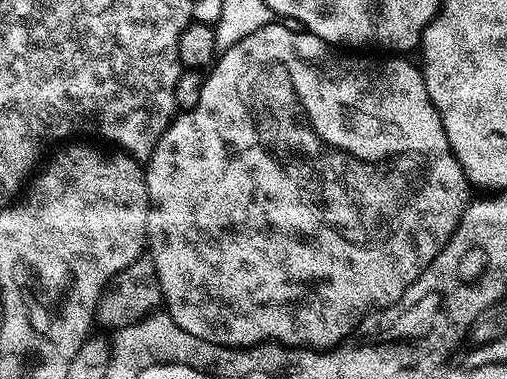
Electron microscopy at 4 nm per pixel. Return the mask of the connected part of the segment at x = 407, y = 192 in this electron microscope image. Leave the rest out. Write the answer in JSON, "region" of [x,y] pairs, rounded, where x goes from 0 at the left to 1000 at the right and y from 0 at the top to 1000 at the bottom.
{"region":[[[540,55],[519,77],[503,77],[495,98],[479,98],[471,119],[456,119],[456,129],[434,137],[418,169],[416,185],[404,198],[400,245],[393,245],[393,266],[381,282],[359,290],[333,327],[327,346],[314,361],[298,414],[286,441],[286,485],[294,501],[294,580],[290,583],[290,673],[302,686],[306,720],[314,731],[318,784],[323,818],[377,889],[393,889],[400,900],[416,900],[424,910],[442,916],[505,916],[509,905],[554,905],[560,916],[607,916],[611,921],[647,921],[665,913],[694,884],[696,871],[716,850],[720,834],[732,821],[748,821],[755,810],[769,810],[783,799],[795,773],[858,689],[858,678],[882,646],[886,628],[897,615],[905,583],[913,573],[917,549],[929,533],[929,485],[913,456],[907,425],[897,414],[890,383],[882,372],[882,351],[874,340],[874,319],[850,277],[850,256],[842,256],[842,224],[830,201],[828,174],[821,164],[805,166],[799,150],[751,150],[759,156],[734,156],[720,140],[682,140],[667,129],[655,113],[641,113],[629,98],[621,98],[611,82],[584,77],[576,82],[560,58]]]}

